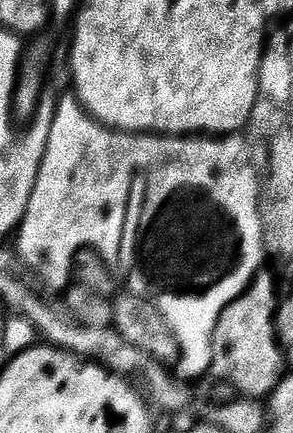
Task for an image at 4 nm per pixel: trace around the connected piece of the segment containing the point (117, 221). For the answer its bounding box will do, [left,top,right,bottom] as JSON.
[17,96,265,380]

